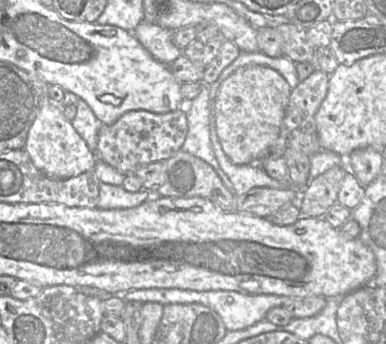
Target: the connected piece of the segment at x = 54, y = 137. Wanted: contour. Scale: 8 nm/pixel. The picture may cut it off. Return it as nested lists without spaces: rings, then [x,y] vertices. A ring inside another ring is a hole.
[[[49,100],[43,102],[32,123],[24,150],[35,167],[45,176],[52,179],[68,179],[83,174],[95,167],[97,157],[86,142],[73,128],[71,121],[64,116],[64,105]]]

